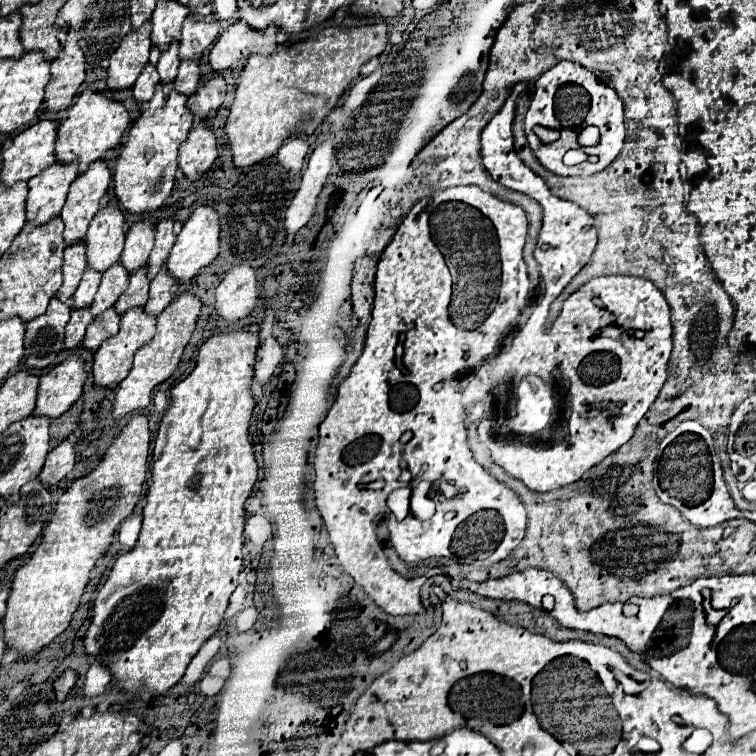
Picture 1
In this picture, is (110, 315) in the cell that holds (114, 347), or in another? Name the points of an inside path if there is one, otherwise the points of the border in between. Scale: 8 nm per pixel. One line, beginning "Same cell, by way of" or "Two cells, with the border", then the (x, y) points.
Two cells, with the border (94, 353), (98, 351), (98, 349), (107, 340), (109, 340), (109, 338), (115, 337), (119, 333), (120, 317)

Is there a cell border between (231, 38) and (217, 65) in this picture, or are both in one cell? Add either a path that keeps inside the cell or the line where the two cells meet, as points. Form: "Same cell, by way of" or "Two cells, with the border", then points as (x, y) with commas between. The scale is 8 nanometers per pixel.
Same cell, by way of (229, 52)

